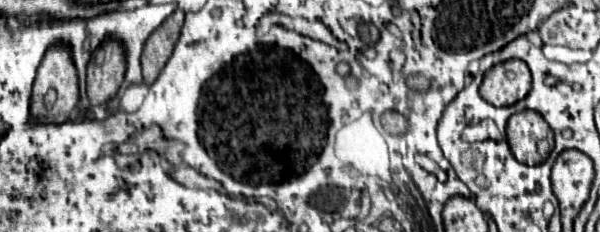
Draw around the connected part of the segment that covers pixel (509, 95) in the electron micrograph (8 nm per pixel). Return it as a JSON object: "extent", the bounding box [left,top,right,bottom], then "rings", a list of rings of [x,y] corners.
{"extent":[479,60,531,106],"rings":[[[509,60],[493,66],[479,88],[481,98],[493,106],[513,106],[531,90],[531,74],[525,62]]]}

